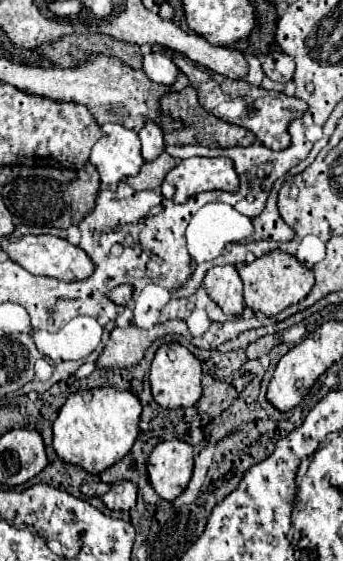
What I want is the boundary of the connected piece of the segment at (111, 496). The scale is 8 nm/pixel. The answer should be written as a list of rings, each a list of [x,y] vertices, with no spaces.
[[[117,481],[101,499],[109,509],[129,511],[137,503],[137,485],[131,481]]]

